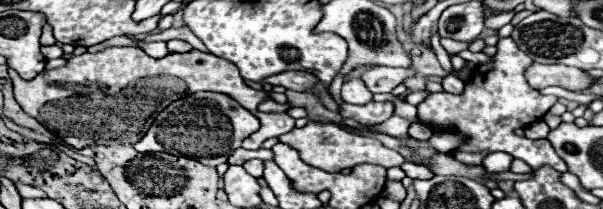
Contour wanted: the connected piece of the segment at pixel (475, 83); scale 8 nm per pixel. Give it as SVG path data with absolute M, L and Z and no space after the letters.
M500 37L496 49L496 55L488 63L474 67L474 77L466 83L460 95L448 91L426 91L426 99L418 105L418 119L434 129L456 129L456 133L464 135L462 143L452 151L452 155L462 163L482 163L482 159L492 151L508 151L512 157L524 159L532 169L538 169L538 165L550 165L560 173L566 171L566 163L556 155L550 141L538 143L516 135L516 129L542 119L558 99L554 95L542 95L526 83L524 73L532 65L532 59L516 47L512 37Z

